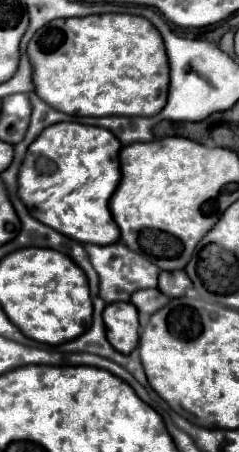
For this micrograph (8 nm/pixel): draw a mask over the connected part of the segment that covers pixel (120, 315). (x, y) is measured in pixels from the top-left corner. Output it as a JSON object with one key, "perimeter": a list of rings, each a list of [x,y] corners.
{"perimeter":[[[113,302],[103,310],[107,340],[121,354],[131,354],[139,340],[137,310],[131,302]]]}

